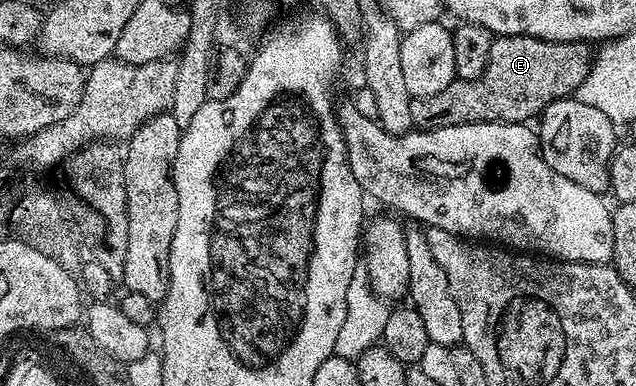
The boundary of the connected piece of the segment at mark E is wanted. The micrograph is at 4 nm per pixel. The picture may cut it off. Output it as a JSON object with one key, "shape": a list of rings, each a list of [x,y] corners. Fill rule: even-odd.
{"shape":[[[504,34],[496,37],[489,48],[489,64],[477,80],[453,81],[449,88],[433,92],[433,96],[412,98],[413,127],[433,130],[436,126],[477,124],[478,122],[521,122],[530,123],[543,113],[544,108],[558,98],[572,97],[578,91],[585,76],[591,71],[593,50],[586,42],[550,42],[533,36]]]}

